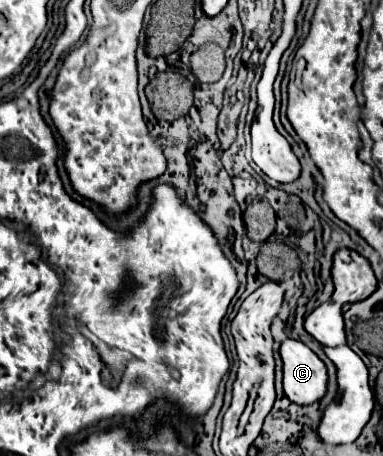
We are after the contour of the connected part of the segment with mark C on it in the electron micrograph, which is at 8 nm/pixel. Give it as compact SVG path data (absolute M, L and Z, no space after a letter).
M284 340L280 344L282 358L282 388L290 402L312 404L326 394L326 366L302 342Z

